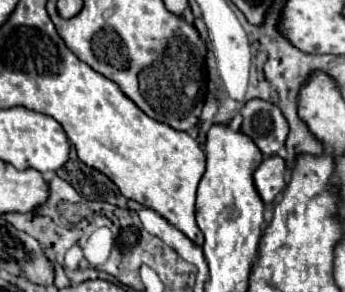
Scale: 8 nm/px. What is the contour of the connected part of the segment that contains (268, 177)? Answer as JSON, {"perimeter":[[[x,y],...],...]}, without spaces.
{"perimeter":[[[269,156],[263,158],[259,168],[253,174],[255,188],[265,204],[273,204],[277,196],[283,192],[287,186],[285,182],[285,160],[279,156]]]}

